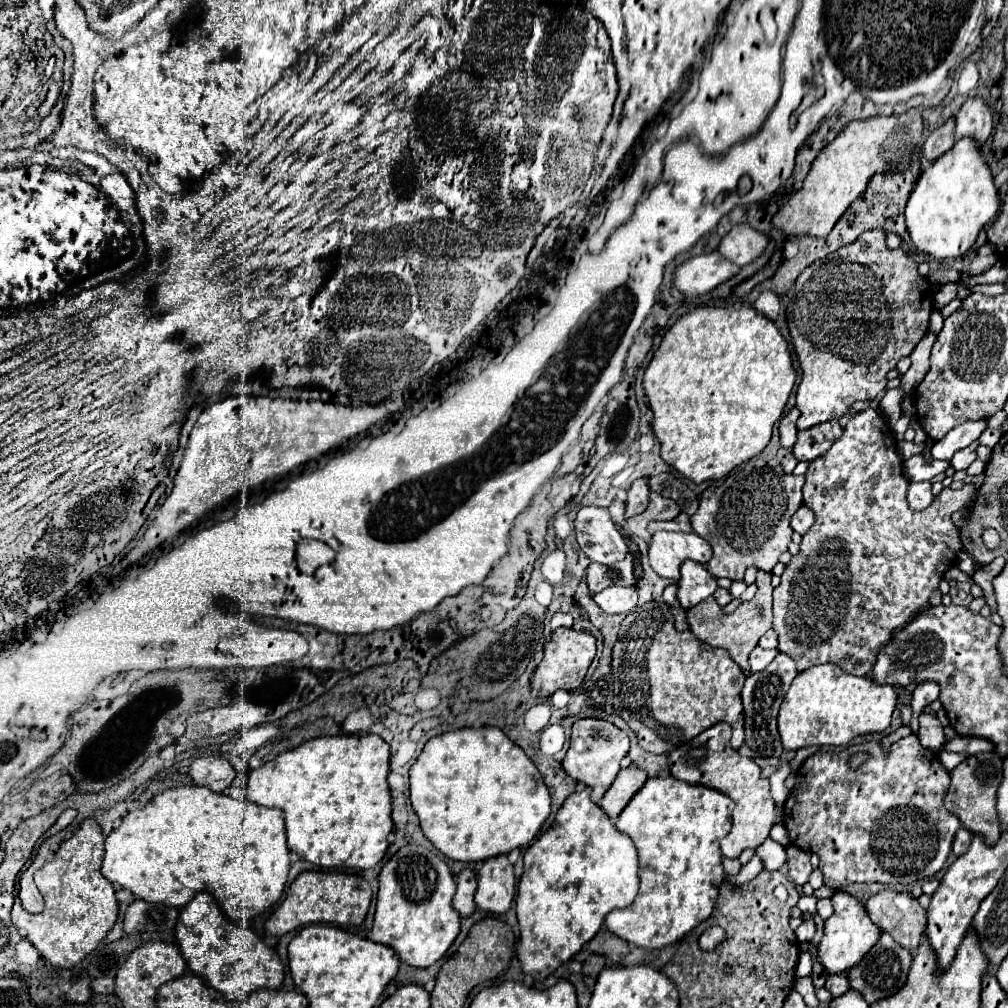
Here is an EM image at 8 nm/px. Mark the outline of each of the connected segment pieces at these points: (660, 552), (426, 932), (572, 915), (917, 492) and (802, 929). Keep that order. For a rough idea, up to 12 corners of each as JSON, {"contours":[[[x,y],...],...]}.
{"contours":[[[656,531],[650,565],[680,579],[686,559],[706,565],[710,545],[696,533]],[[404,845],[380,871],[372,941],[430,967],[460,931],[454,875]],[[574,791],[524,853],[522,971],[544,981],[638,893],[638,853]],[[930,481],[910,483],[908,505],[922,511],[934,501]],[[804,921],[796,929],[800,943],[810,943],[816,935],[816,921]]]}

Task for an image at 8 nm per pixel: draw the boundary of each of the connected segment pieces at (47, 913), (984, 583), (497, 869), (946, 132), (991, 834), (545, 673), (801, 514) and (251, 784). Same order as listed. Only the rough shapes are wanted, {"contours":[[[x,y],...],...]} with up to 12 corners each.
{"contours":[[[90,817],[36,871],[44,911],[12,925],[54,967],[80,963],[118,917]],[[1004,557],[976,569],[972,581],[984,591],[992,611],[998,609],[992,579],[1004,569]],[[506,855],[484,861],[476,905],[506,913],[516,891],[514,867]],[[946,119],[922,147],[934,161],[956,143],[952,137],[956,119]],[[966,757],[944,805],[988,843],[1000,837],[1002,757]],[[558,627],[530,677],[538,697],[582,685],[590,633]],[[806,505],[792,515],[792,529],[800,535],[814,523],[814,513]],[[321,736],[252,769],[318,867],[374,867],[394,829],[390,745]]]}

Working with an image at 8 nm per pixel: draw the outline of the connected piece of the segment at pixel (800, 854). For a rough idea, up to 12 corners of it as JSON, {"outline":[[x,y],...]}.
{"outline":[[788,845],[788,869],[796,885],[808,883],[810,853]]}

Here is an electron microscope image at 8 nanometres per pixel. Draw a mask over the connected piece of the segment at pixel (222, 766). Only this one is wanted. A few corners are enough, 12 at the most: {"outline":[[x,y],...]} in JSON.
{"outline":[[198,757],[194,785],[226,791],[236,771],[224,757]]}

